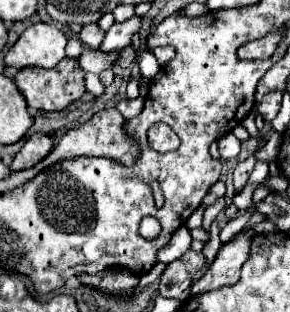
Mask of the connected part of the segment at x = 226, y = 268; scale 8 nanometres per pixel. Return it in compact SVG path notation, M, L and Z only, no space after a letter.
M244 229L232 241L222 243L216 259L210 263L204 275L192 285L192 295L206 293L224 285L234 285L240 277L240 267L246 263L250 255L250 243L254 235L254 231Z

